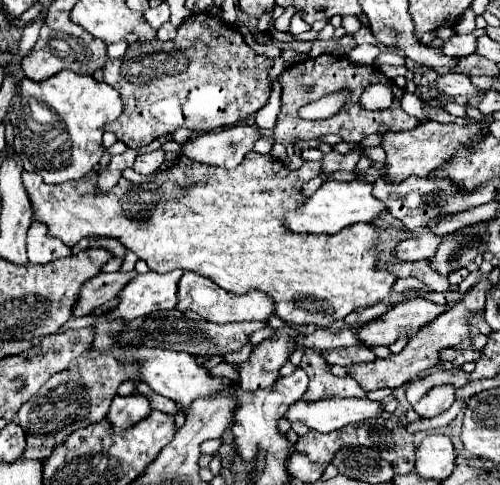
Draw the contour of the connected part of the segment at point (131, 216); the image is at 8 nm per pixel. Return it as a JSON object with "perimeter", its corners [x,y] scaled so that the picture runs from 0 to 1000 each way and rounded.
{"perimeter":[[[498,315],[490,332],[470,348],[446,348],[434,340],[394,340],[378,324],[322,353],[306,377],[282,377],[278,386],[254,369],[214,398],[190,398],[194,357],[182,353],[158,373],[126,381],[94,381],[74,357],[46,357],[46,377],[70,431],[70,452],[98,468],[98,480],[146,509],[166,489],[214,485],[234,489],[254,513],[286,534],[302,559],[338,563],[346,555],[390,559],[462,604],[490,604],[494,596],[518,596],[546,612],[550,649],[582,670],[638,670],[658,674],[666,662],[690,658],[702,641],[730,637],[766,621],[790,567],[778,555],[754,555],[758,538],[758,472],[746,460],[710,460],[670,485],[646,480],[582,480],[566,464],[566,443],[578,431],[598,431],[614,406],[602,398],[606,377],[642,357],[642,332],[610,332],[602,348],[582,353],[566,332],[542,320]]]}

